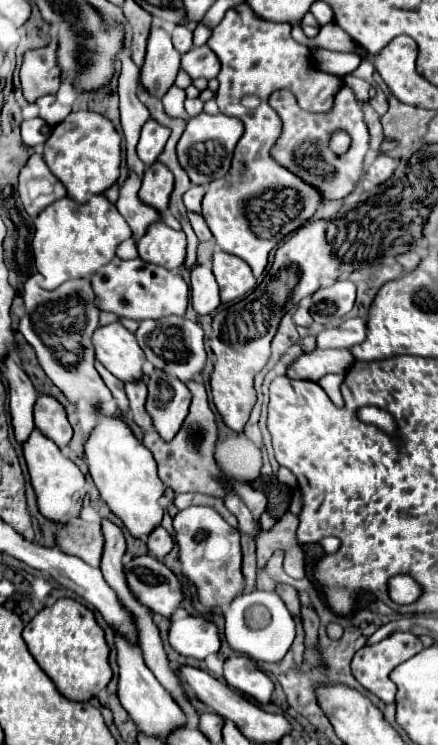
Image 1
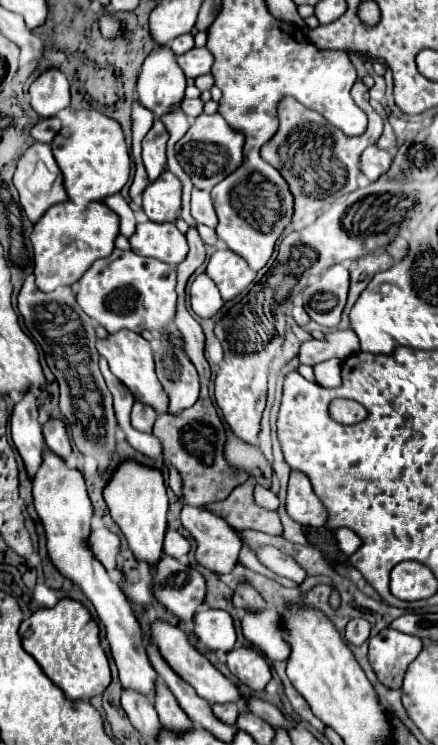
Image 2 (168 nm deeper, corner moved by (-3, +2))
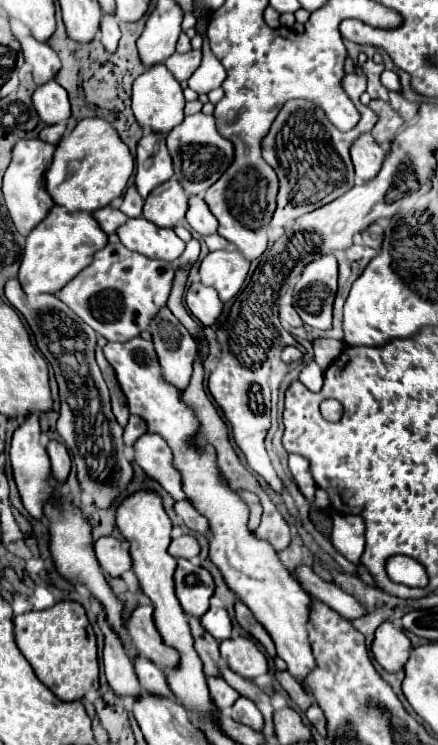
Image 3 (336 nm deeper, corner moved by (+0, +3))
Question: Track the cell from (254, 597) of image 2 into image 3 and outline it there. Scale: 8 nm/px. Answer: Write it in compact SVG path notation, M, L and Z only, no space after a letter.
M236 602L236 620L238 620L238 624L240 624L242 628L246 628L246 630L266 648L266 652L268 652L272 658L276 658L276 650L274 650L272 638L268 636L268 632L264 630L264 626L260 626L260 622L256 622L256 618L252 616L252 612L250 612L242 602Z

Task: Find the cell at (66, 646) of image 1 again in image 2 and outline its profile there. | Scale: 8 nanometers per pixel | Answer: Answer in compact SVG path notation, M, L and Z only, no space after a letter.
M65 597L51 609L37 609L21 623L19 633L25 651L41 665L45 675L65 693L65 697L73 701L91 699L101 695L111 683L107 655L99 641L99 625L79 601Z

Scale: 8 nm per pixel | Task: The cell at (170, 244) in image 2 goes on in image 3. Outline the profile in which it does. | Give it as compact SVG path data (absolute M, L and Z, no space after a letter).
M144 218L126 220L118 228L118 238L128 250L166 262L178 260L186 248L186 244L174 234L172 228L158 228Z

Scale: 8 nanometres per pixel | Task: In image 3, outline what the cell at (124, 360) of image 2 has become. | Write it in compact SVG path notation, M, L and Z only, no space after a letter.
M136 336L124 344L108 342L104 346L104 354L112 364L112 368L116 370L116 378L128 400L130 414L140 416L146 422L150 434L158 434L168 442L174 454L172 464L176 466L182 478L184 494L188 496L190 504L204 518L208 518L210 560L222 572L226 586L238 596L240 602L244 602L250 608L254 618L268 630L268 634L276 644L278 656L288 664L288 672L298 682L304 682L304 678L312 672L314 666L308 628L306 628L308 606L312 598L300 588L296 578L280 562L270 542L256 538L248 530L246 502L228 486L228 480L220 474L220 468L216 466L214 446L210 444L208 446L204 444L202 448L196 446L194 438L200 432L200 422L194 410L184 402L182 390L178 390L176 386L164 380L154 344L150 340Z

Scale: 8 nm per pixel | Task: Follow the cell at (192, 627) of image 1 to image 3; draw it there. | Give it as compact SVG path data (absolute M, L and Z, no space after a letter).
M210 606L210 610L200 618L202 626L216 638L216 640L226 640L232 632L232 622L230 616L224 608L220 606Z

